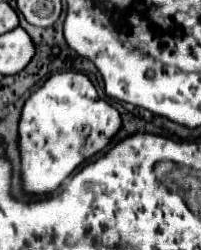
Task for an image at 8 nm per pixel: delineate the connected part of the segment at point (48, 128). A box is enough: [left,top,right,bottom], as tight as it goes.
[20,71,120,193]

